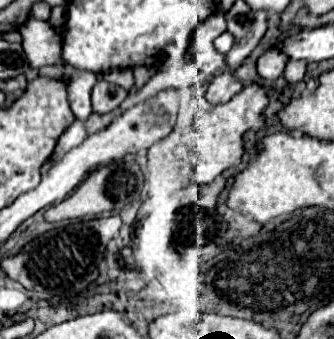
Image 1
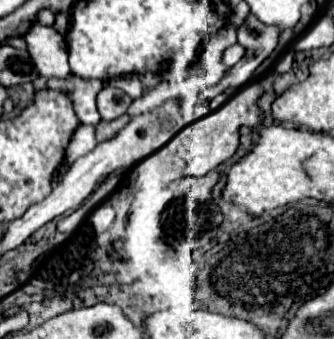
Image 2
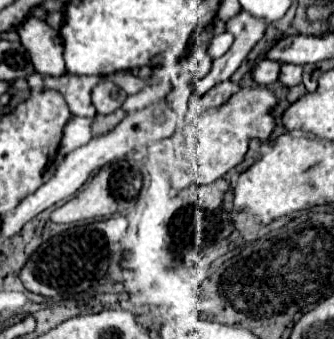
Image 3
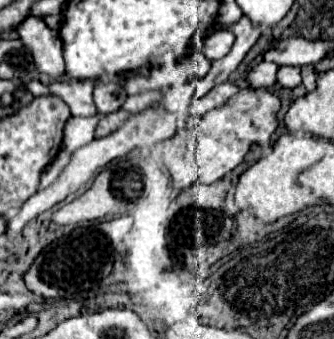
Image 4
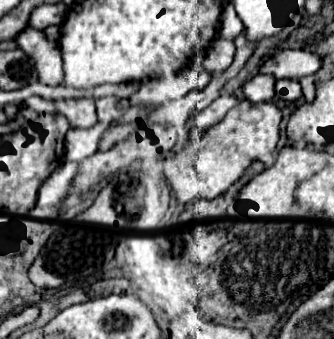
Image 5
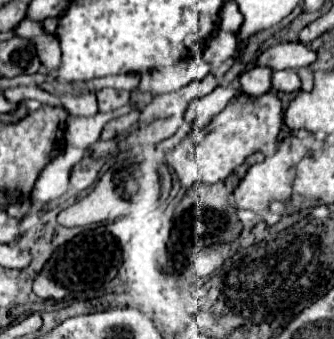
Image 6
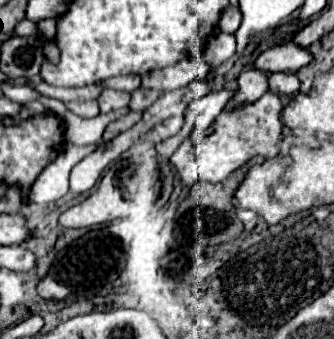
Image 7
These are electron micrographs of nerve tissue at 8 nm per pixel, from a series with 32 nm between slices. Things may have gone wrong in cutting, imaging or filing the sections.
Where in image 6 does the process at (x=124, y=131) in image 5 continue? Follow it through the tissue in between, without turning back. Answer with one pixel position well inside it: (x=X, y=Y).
(x=113, y=128)

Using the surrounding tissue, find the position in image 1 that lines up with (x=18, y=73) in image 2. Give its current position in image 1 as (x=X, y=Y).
(x=12, y=67)

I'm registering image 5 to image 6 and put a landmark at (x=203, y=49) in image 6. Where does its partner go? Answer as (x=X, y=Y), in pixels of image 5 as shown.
(x=203, y=59)

